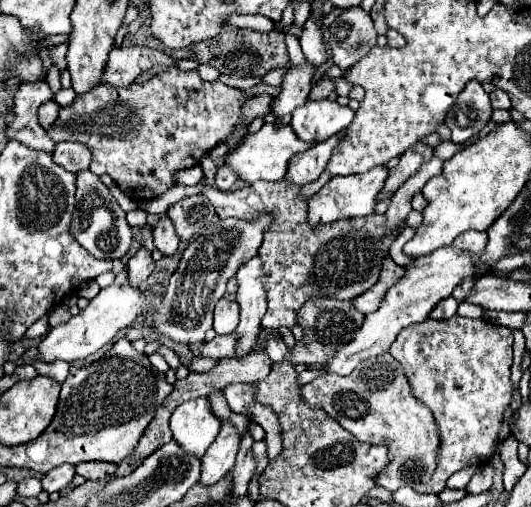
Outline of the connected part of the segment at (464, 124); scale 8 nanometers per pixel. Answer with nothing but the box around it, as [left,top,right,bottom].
[444,81,492,143]

